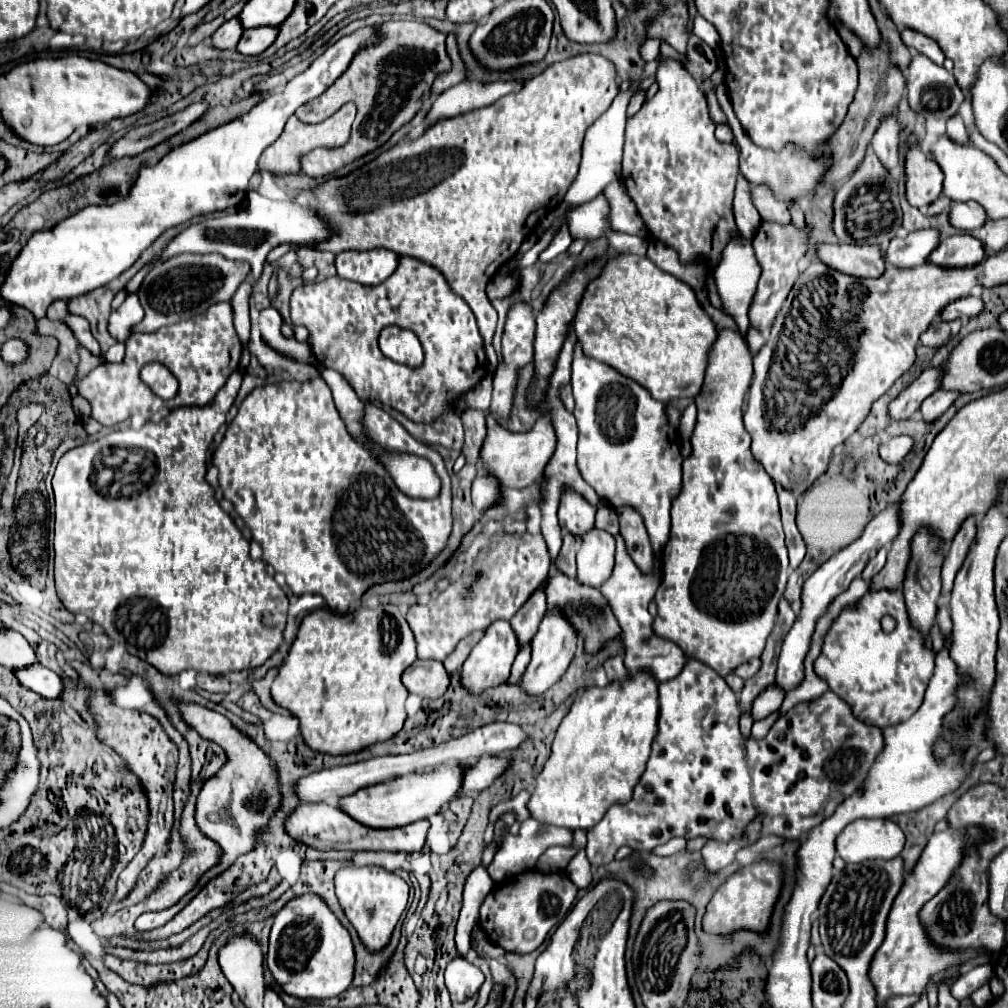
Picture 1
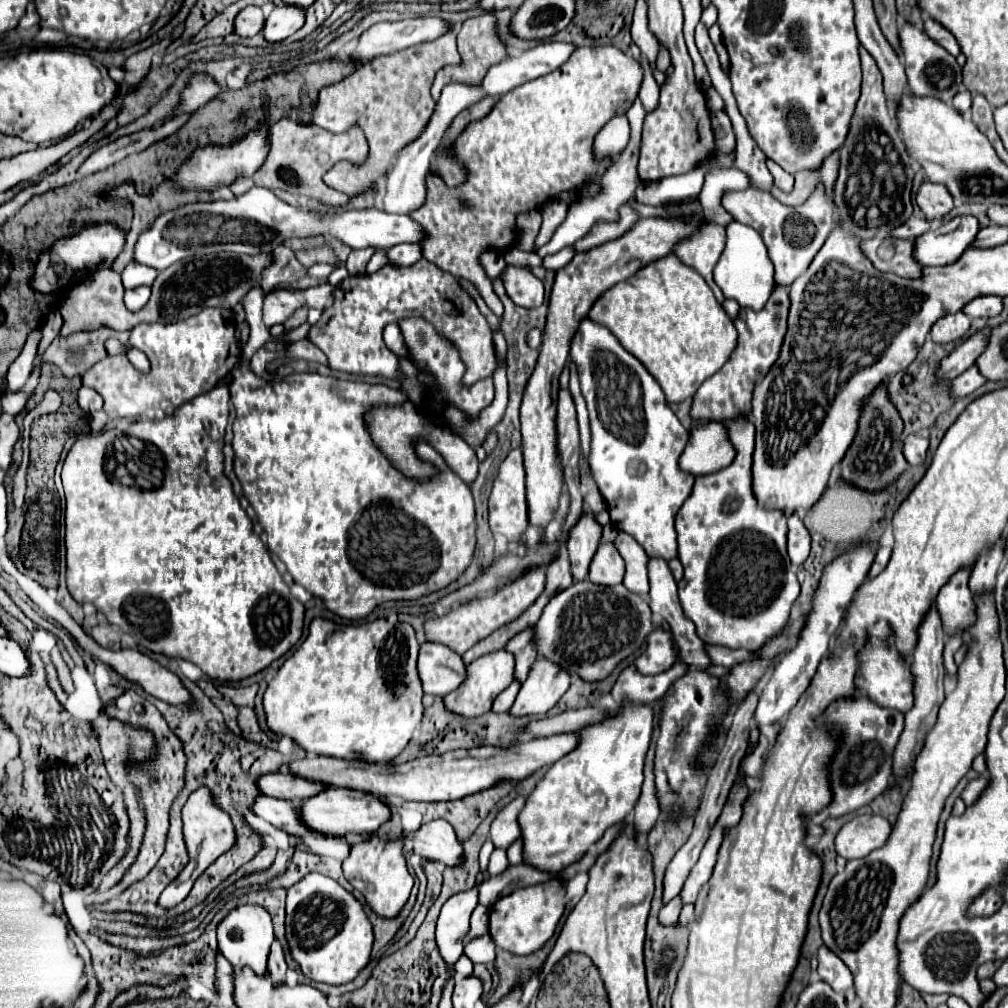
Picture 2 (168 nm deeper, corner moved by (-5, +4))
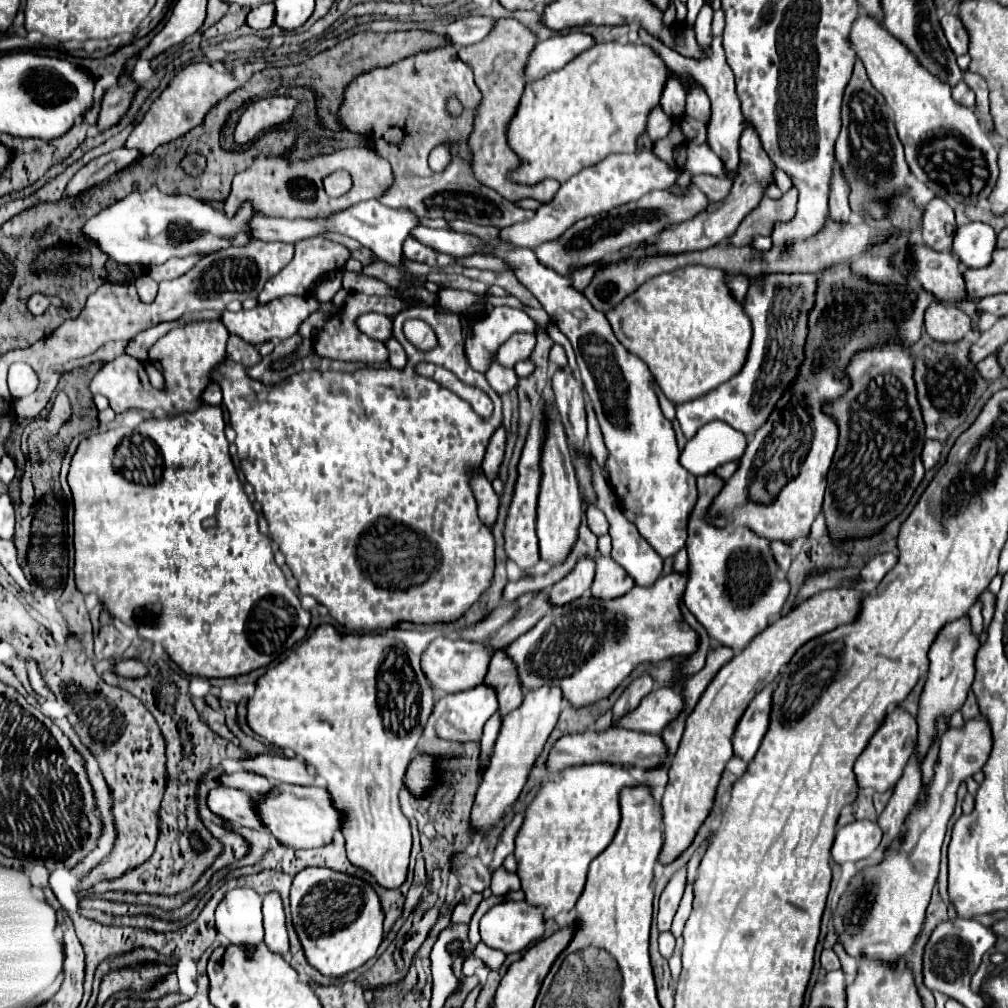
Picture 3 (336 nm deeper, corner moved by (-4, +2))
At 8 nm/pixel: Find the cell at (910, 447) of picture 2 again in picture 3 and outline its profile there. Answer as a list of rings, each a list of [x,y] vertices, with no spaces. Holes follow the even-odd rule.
[[[925,440],[923,452],[921,452],[921,460],[923,460],[925,470],[933,468],[939,462],[939,454],[941,454],[941,442],[937,442],[937,440]]]

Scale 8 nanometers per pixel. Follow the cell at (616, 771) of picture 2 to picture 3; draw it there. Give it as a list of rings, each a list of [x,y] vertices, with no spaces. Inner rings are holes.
[[[579,764],[579,768],[561,770],[557,780],[545,782],[535,800],[527,806],[525,820],[515,836],[517,876],[521,878],[525,900],[535,906],[545,906],[547,922],[553,920],[559,912],[575,908],[575,902],[583,892],[591,860],[611,844],[619,828],[621,788],[633,786],[639,786],[639,782],[629,774],[629,768],[619,768],[615,764]]]

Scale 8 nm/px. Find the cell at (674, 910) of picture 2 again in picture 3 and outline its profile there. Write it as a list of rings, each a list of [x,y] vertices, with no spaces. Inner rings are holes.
[[[661,932],[659,934],[659,952],[665,958],[669,958],[671,952],[673,952],[673,948],[675,948],[675,936],[671,932]]]

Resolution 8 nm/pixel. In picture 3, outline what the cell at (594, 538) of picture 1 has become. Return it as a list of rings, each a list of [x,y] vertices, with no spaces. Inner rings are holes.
[[[599,556],[595,580],[591,584],[591,594],[597,598],[617,598],[635,586],[631,576],[611,560],[611,556]]]

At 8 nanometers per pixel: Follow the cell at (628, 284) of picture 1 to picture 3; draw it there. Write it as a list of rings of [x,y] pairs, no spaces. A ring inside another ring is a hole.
[[[685,266],[667,274],[653,276],[651,280],[643,282],[635,292],[631,292],[631,296],[625,296],[621,304],[611,308],[611,312],[605,314],[619,342],[649,366],[659,388],[675,406],[695,400],[697,396],[703,396],[719,384],[727,382],[733,374],[741,370],[747,358],[751,342],[751,322],[745,316],[741,304],[735,304],[735,300],[731,300],[723,278],[725,272],[719,268]]]

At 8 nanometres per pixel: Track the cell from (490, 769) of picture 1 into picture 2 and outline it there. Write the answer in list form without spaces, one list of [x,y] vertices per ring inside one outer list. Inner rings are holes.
[[[576,732],[554,734],[548,738],[536,738],[530,742],[520,742],[508,750],[492,750],[492,746],[480,746],[472,750],[454,750],[442,756],[424,756],[406,764],[376,766],[370,762],[344,762],[338,758],[310,754],[300,760],[284,764],[284,768],[300,778],[322,782],[328,786],[356,788],[362,792],[372,792],[378,796],[400,796],[404,800],[424,800],[424,802],[448,802],[460,800],[468,794],[486,790],[500,780],[524,780],[532,776],[542,766],[550,766],[568,752],[572,752],[580,742]]]

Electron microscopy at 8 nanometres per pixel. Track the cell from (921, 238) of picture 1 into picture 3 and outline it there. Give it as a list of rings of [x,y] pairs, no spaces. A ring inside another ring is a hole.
[[[965,222],[959,224],[953,236],[953,246],[951,252],[953,256],[967,268],[981,268],[991,262],[991,252],[995,250],[995,230],[989,224],[983,222]]]

